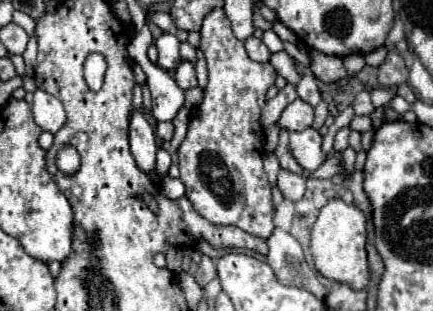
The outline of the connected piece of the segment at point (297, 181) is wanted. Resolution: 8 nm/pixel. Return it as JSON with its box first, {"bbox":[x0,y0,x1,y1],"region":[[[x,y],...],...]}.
{"bbox":[278,170,306,202],"region":[[[280,170],[278,174],[278,188],[284,194],[284,198],[298,202],[306,192],[306,174],[296,174],[288,170]]]}

